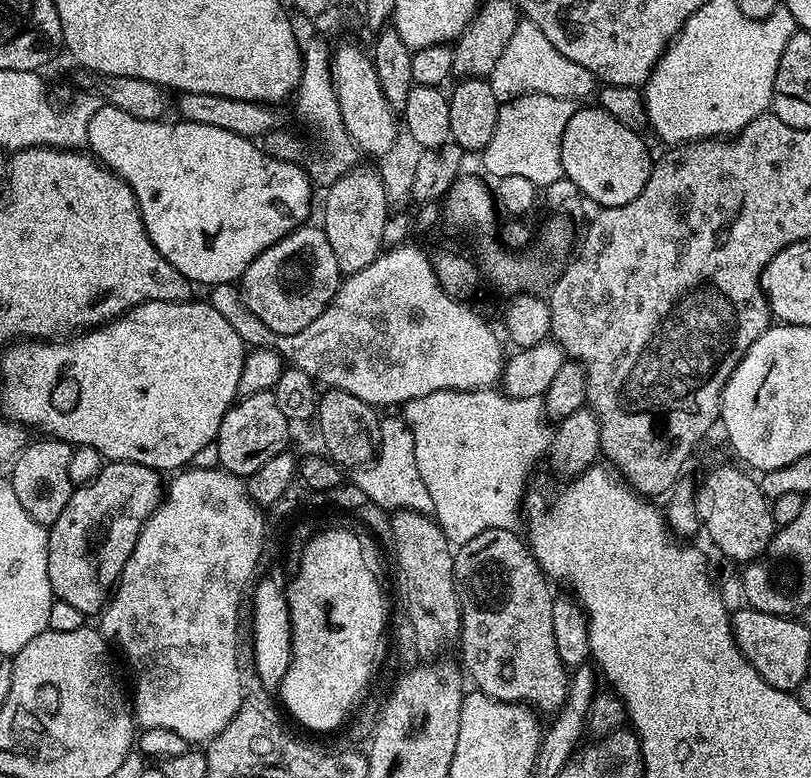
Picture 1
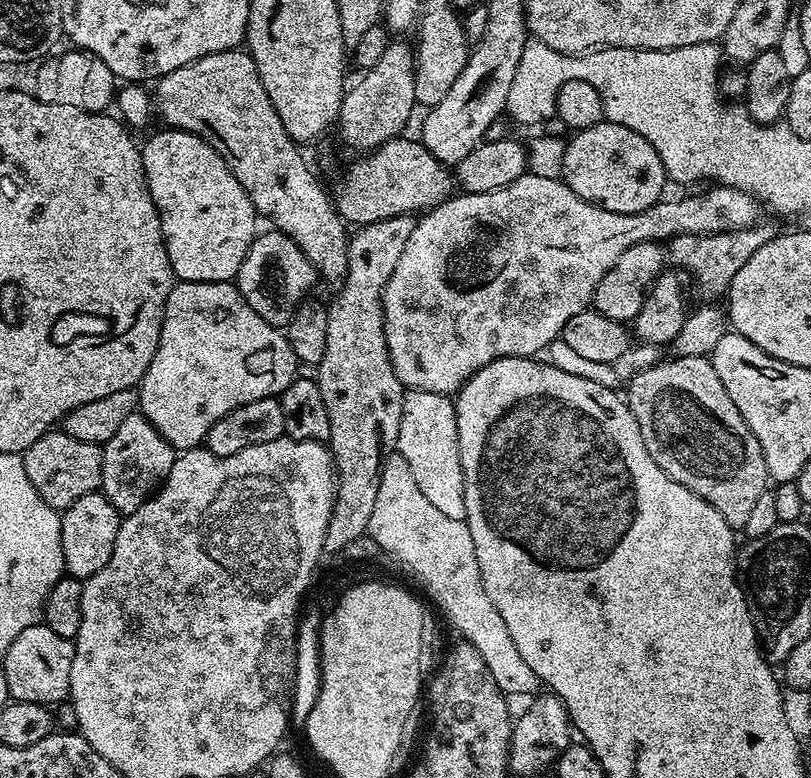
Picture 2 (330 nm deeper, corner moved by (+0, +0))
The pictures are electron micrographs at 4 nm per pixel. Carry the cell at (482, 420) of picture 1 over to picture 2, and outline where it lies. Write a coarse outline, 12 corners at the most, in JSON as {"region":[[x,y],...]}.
{"region":[[408,390],[395,451],[442,514],[466,494],[451,395]]}

